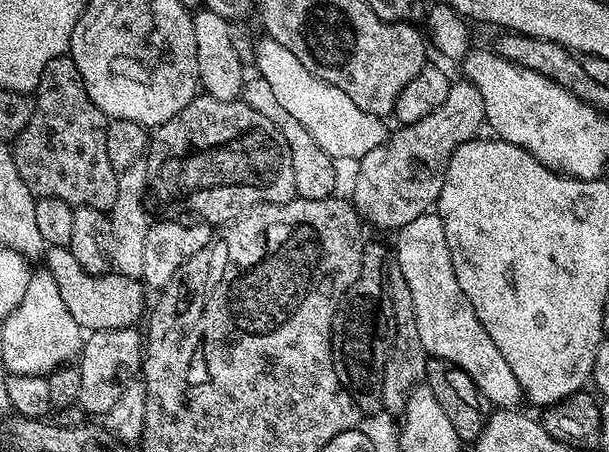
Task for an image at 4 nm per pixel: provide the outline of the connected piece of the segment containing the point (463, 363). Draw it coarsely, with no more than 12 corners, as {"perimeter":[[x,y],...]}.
{"perimeter":[[438,214],[396,236],[418,338],[512,410],[514,370],[462,294]]}

